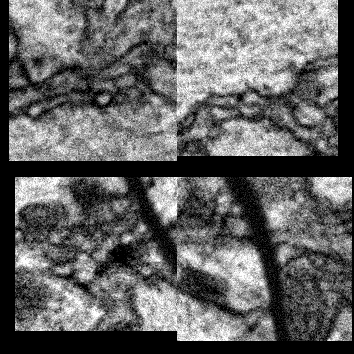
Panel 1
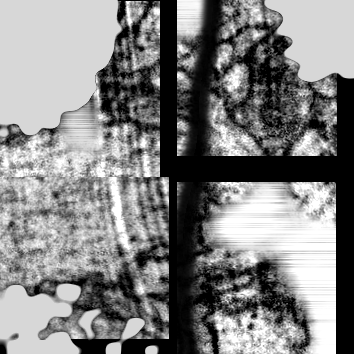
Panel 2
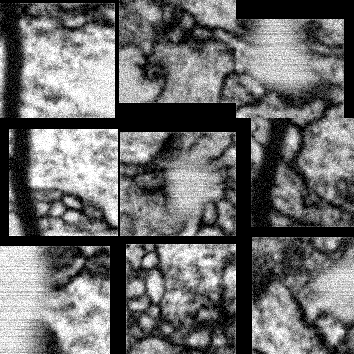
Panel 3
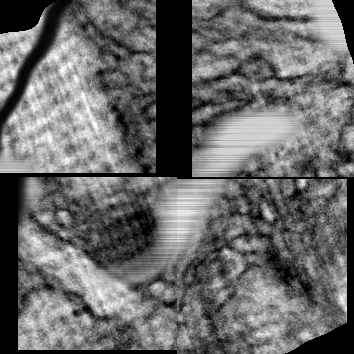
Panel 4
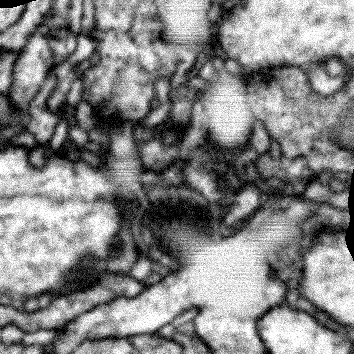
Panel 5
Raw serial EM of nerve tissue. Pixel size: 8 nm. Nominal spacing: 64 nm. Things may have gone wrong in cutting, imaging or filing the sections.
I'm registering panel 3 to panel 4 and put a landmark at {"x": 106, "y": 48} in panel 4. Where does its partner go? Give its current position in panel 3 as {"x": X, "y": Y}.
{"x": 35, "y": 13}

